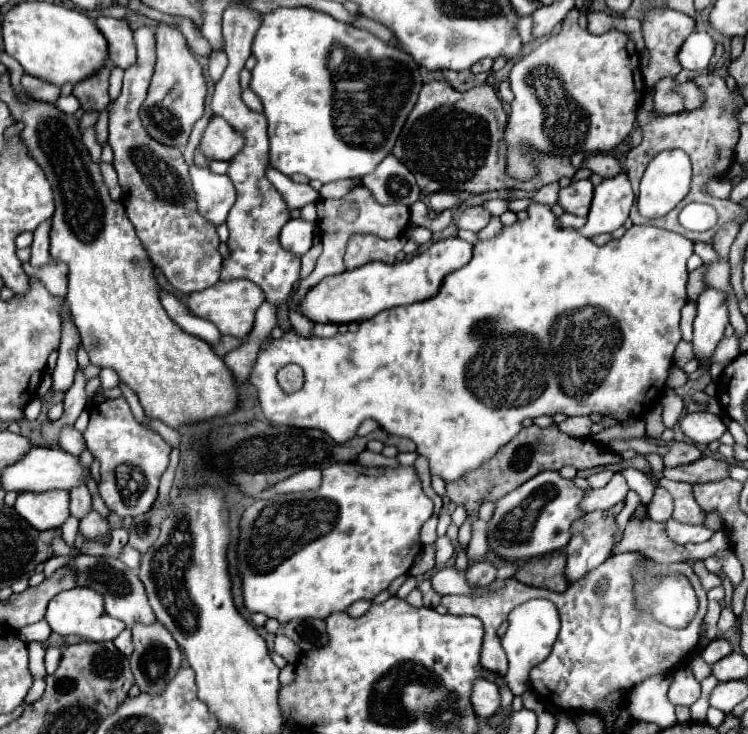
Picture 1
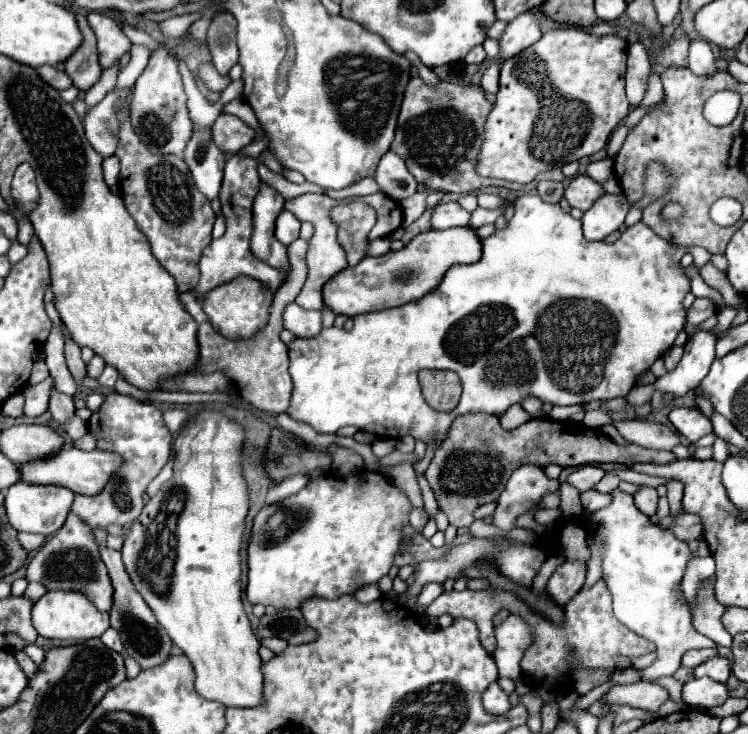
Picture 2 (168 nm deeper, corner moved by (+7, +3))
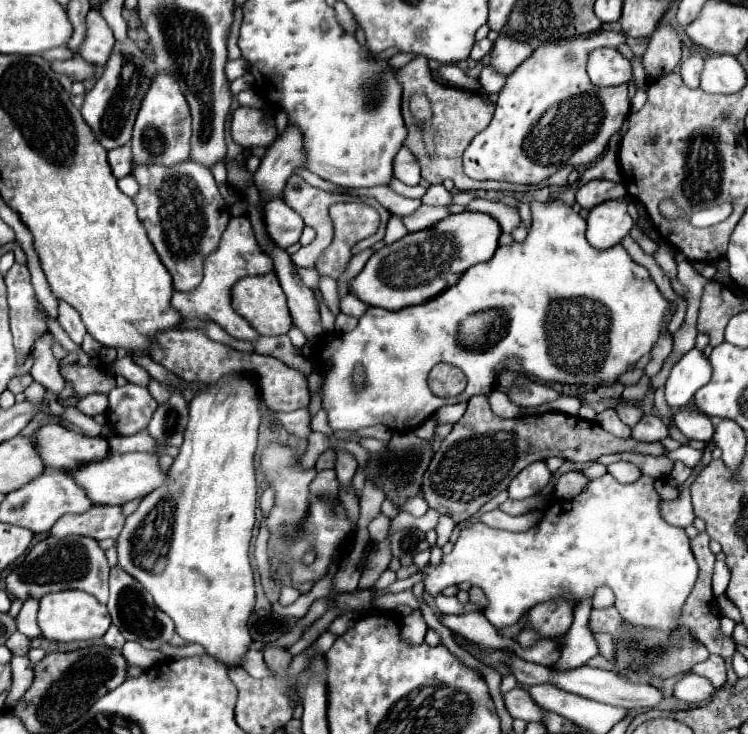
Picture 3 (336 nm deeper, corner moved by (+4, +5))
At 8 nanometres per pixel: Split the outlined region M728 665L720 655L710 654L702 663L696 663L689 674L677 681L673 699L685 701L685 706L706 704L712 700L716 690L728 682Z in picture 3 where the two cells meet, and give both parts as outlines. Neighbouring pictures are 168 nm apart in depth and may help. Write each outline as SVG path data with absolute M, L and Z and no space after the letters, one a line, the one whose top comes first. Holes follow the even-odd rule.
M710 654L710 657L706 661L696 663L691 672L709 679L711 684L718 690L719 688L723 688L724 684L728 682L727 669L728 665L723 657Z
M690 672L677 681L673 690L673 699L685 701L685 706L706 704L716 694L716 688L709 679Z

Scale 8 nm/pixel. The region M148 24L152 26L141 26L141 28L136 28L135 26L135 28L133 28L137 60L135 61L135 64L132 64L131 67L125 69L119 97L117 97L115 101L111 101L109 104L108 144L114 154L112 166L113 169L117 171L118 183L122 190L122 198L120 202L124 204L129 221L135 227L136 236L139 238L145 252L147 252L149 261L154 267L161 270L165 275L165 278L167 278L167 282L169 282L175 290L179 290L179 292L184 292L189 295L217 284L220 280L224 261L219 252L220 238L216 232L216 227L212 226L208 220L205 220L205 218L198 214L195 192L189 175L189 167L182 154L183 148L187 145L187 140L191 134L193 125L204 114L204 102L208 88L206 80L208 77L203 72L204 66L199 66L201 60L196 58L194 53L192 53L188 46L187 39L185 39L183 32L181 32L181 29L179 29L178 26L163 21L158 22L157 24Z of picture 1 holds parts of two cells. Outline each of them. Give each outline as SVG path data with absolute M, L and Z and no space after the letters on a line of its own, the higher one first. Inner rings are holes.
M161 21L155 27L156 64L147 97L140 109L140 118L151 138L160 144L184 148L193 125L204 114L208 77L203 72L204 66L199 66L201 60L192 53L178 26Z
M153 23L148 24L152 26L141 26L141 28L136 28L135 26L135 28L133 28L135 47L137 51L137 60L135 61L135 64L132 64L131 67L125 69L119 97L117 97L115 101L111 101L111 103L109 104L108 144L114 154L112 166L113 169L117 171L118 183L122 190L122 198L120 202L124 204L124 208L126 210L129 221L135 227L136 236L139 238L141 245L145 249L145 252L147 252L149 261L154 265L154 267L157 267L161 270L161 272L165 275L165 278L167 278L167 282L169 282L169 284L171 284L171 286L175 290L179 290L179 292L184 292L185 294L189 295L194 292L205 290L205 288L209 288L219 282L224 259L219 252L220 238L218 236L218 233L216 232L216 227L212 226L212 224L210 224L208 220L205 220L205 218L201 217L201 215L198 214L195 192L193 190L189 175L189 167L185 162L184 156L182 154L183 148L160 144L159 142L157 142L157 140L151 138L151 136L149 136L149 134L147 134L147 132L145 131L142 120L140 118L140 109L143 101L145 100L145 97L147 97L147 91L149 89L151 77L153 77L154 74L154 66L156 64L156 27Z

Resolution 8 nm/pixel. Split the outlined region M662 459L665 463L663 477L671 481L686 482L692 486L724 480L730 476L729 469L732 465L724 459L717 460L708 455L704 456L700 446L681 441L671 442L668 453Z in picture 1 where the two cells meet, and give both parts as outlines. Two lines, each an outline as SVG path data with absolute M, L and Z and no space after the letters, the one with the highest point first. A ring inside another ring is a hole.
M673 441L670 444L668 453L662 458L665 467L677 468L693 464L696 460L703 458L701 447L694 443Z
M704 456L696 460L693 464L686 466L677 466L677 468L664 468L663 477L671 481L686 482L695 486L697 484L705 484L724 480L730 476L729 469L732 463L711 456Z

